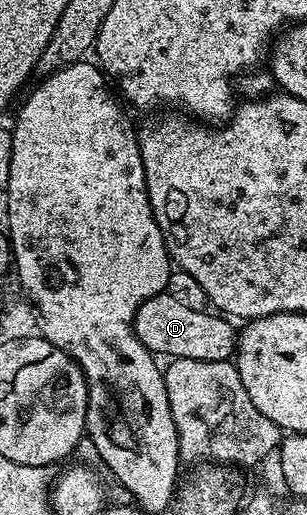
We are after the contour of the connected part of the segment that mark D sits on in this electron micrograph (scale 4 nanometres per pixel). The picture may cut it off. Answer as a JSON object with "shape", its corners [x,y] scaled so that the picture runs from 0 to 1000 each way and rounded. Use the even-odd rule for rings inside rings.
{"shape":[[[531,565],[466,586],[440,610],[440,650],[495,687],[547,697],[743,701],[765,691],[775,643],[733,614],[645,604]]]}

